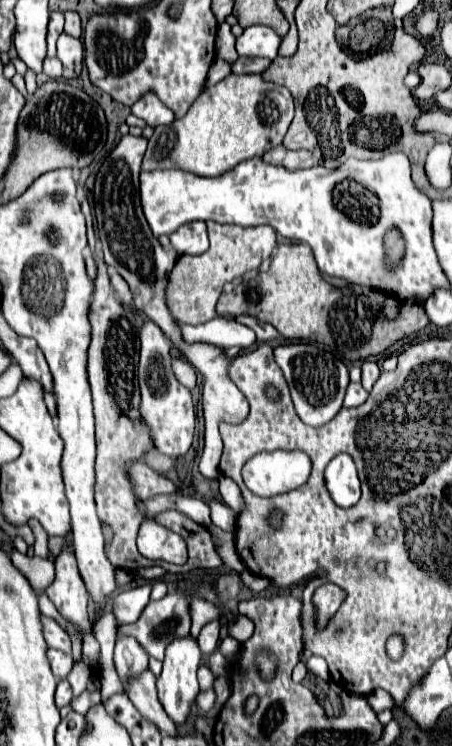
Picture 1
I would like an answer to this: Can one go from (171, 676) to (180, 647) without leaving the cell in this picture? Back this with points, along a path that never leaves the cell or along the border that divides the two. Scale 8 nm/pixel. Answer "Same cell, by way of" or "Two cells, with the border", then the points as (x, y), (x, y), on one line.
Same cell, by way of (176, 662)

